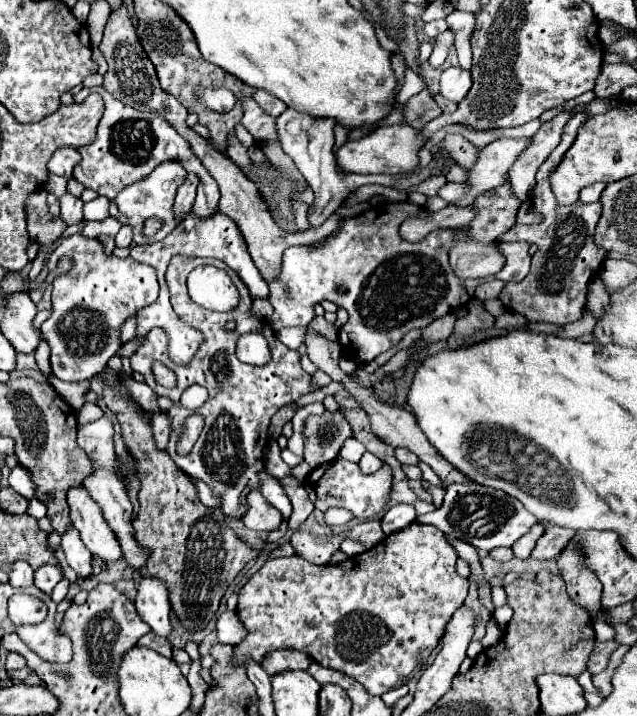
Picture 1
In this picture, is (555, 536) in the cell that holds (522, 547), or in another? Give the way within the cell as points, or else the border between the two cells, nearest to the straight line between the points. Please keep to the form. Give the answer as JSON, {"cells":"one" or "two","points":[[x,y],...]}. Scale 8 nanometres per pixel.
{"cells":"two","points":[[531,558],[531,552],[534,550],[536,541],[538,541],[538,539],[544,534],[544,529]]}

